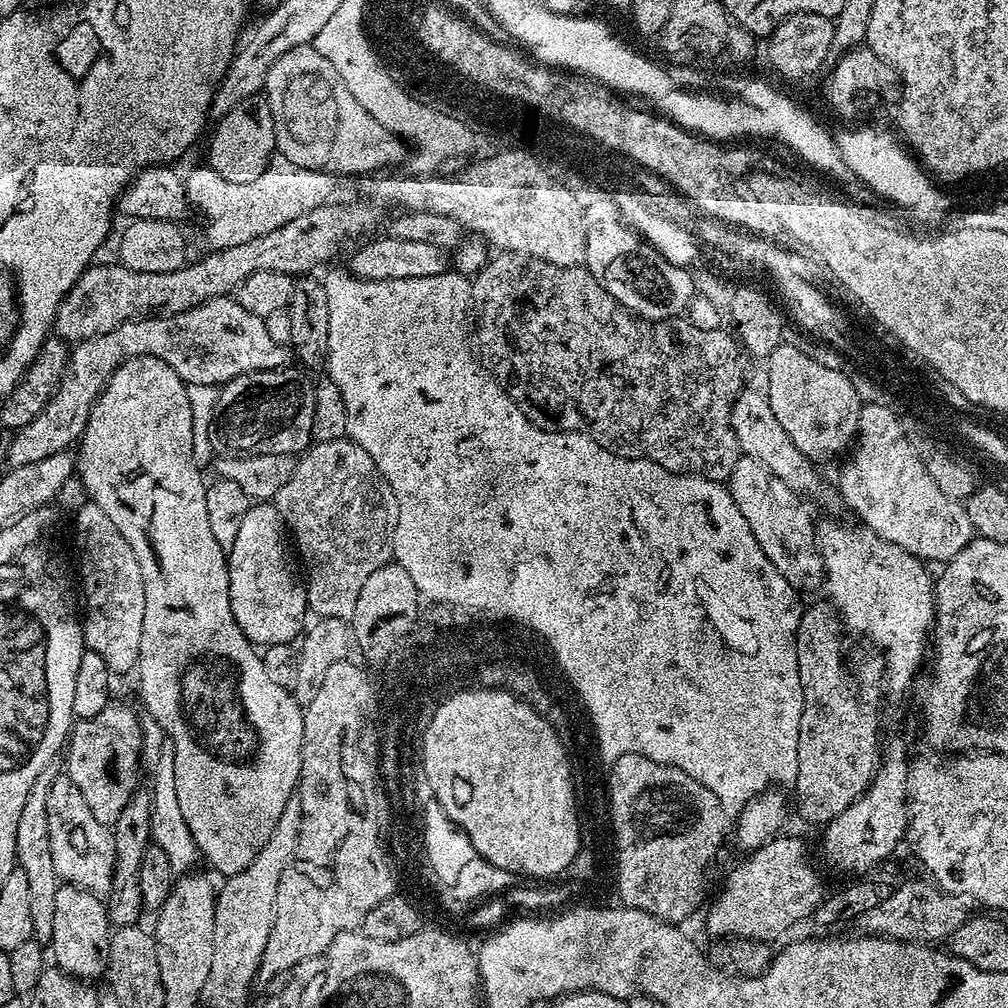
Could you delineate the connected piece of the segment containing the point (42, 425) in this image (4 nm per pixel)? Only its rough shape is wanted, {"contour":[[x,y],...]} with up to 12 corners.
{"contour":[[234,298],[127,320],[73,343],[11,467],[79,441],[113,368],[161,360],[185,385],[285,367]]}

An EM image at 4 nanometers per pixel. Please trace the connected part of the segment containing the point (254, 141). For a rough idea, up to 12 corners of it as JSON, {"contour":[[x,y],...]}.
{"contour":[[254,95],[217,119],[207,167],[254,182],[276,152],[266,100]]}

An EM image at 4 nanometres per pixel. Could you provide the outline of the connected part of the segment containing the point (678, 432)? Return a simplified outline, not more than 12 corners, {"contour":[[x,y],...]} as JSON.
{"contour":[[587,267],[471,277],[536,424],[727,481],[737,339],[662,340]]}

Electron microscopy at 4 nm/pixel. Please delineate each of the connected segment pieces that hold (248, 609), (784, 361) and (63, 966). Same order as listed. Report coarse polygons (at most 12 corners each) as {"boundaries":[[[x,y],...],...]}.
{"boundaries":[[[275,507],[226,552],[230,610],[256,646],[292,644],[306,588]],[[787,342],[766,357],[770,408],[813,462],[855,441],[845,375]],[[57,887],[50,956],[85,982],[105,975],[105,901]]]}

